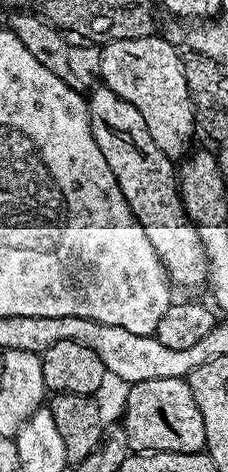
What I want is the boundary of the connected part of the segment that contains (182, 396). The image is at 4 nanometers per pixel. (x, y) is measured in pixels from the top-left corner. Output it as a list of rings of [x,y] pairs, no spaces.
[[[154,378],[154,382],[131,385],[122,426],[133,453],[203,452],[206,426],[202,426],[202,410],[194,402],[194,394],[184,378]]]

